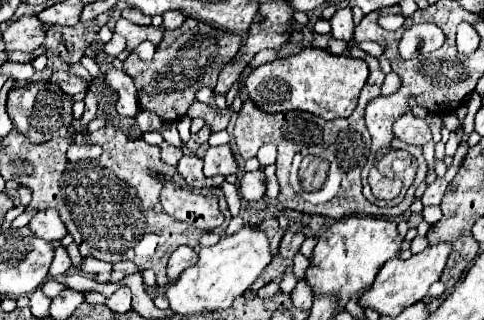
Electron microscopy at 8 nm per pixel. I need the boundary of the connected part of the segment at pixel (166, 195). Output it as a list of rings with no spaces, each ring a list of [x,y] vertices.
[[[163,179],[159,199],[167,215],[179,221],[187,221],[203,231],[217,229],[223,223],[223,213],[217,205],[217,195],[197,195],[193,191],[185,191],[171,179]]]

